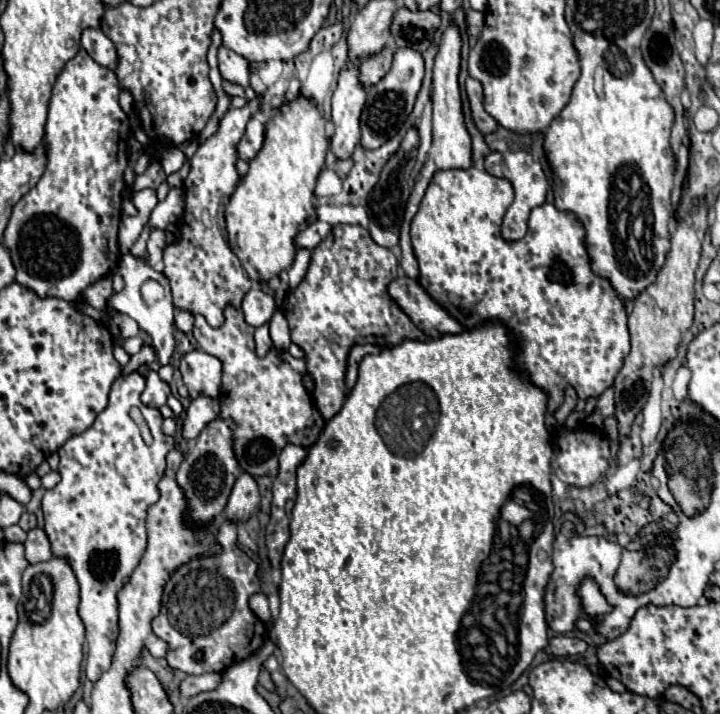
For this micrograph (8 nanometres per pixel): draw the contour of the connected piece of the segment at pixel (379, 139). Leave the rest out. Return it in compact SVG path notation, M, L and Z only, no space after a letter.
M398 48L388 74L378 84L368 88L366 106L364 106L362 118L360 118L360 128L362 128L362 142L360 144L362 146L376 148L398 132L398 128L404 124L404 118L410 116L410 110L416 102L416 94L421 88L423 78L423 57L418 56L418 52L412 48Z

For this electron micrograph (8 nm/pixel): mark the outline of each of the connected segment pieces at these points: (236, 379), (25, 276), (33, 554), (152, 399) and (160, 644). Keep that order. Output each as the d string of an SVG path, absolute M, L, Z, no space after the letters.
M230 304L224 308L224 324L220 328L212 328L204 316L196 316L194 338L204 352L222 362L220 418L232 418L236 422L234 452L242 470L254 478L276 476L282 448L286 444L310 448L326 424L302 384L304 360L288 352L276 352L274 348L260 358L254 346L254 328L248 326L242 312Z
M80 48L80 52L64 66L54 84L44 136L48 146L48 164L38 184L14 206L2 242L12 254L16 282L34 290L40 298L56 296L74 300L90 284L116 268L120 256L116 234L120 224L124 168L128 162L130 136L130 120L118 104L118 94L120 82L116 74L96 64L84 48Z
M32 528L28 532L28 538L24 542L24 548L26 548L26 560L30 564L46 562L46 560L52 558L48 536L46 536L46 532L42 528Z
M150 370L146 374L146 388L142 392L142 402L146 406L152 406L152 408L160 408L166 404L166 398L168 398L168 392L170 392L170 386L154 372Z
M154 638L146 648L150 650L150 654L154 658L164 658L166 652L168 652L168 644L164 644L164 640L160 640L160 638Z

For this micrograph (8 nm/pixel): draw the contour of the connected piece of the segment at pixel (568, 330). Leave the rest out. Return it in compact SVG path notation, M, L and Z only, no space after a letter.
M474 166L466 170L438 170L432 176L412 220L412 248L420 264L420 284L462 324L464 330L470 330L486 320L498 320L516 334L520 346L516 364L548 394L546 426L550 432L556 432L560 426L556 426L554 412L564 400L566 386L572 386L578 398L584 400L600 398L600 394L612 386L614 376L630 352L626 326L628 314L610 282L590 270L590 258L582 242L584 228L574 214L560 212L554 204L542 204L532 210L528 232L522 240L508 242L502 238L503 217L513 198L511 183L488 174L486 170L478 170Z

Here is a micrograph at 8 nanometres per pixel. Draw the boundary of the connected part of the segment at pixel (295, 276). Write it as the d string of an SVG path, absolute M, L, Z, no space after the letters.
M300 248L298 254L296 254L296 258L294 258L292 268L288 270L290 288L296 288L296 286L302 282L304 274L306 274L306 270L308 270L308 264L310 264L310 250L308 250L308 248Z

